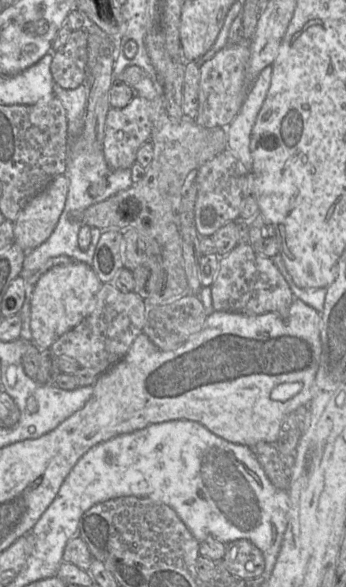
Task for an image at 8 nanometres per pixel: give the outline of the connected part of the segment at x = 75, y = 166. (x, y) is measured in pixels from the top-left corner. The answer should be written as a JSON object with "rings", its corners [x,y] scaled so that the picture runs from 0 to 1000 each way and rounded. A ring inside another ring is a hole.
{"rings":[[[237,228],[223,237],[202,242],[197,235],[197,267],[185,298],[197,305],[197,327],[185,356],[145,404],[107,422],[75,429],[64,462],[55,468],[66,474],[90,470],[139,441],[173,434],[217,440],[220,443],[263,453],[272,428],[295,394],[286,388],[280,388],[277,394],[266,394],[269,404],[254,422],[249,426],[234,426],[225,419],[225,397],[240,382],[240,361],[257,351],[295,344],[335,329],[373,320],[384,313],[379,288],[318,288],[301,269],[298,256],[272,254],[257,249],[249,239],[240,237]],[[283,308],[309,308],[309,317],[292,330],[266,336],[257,330],[254,322],[266,313]]]}

